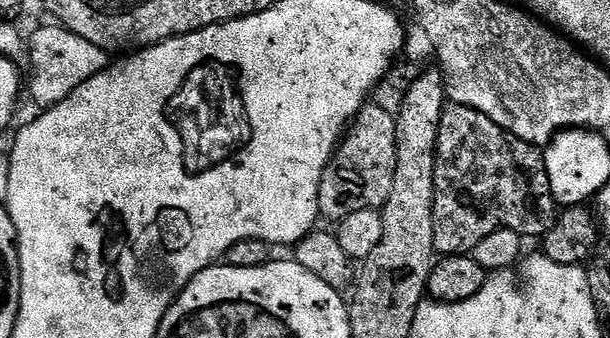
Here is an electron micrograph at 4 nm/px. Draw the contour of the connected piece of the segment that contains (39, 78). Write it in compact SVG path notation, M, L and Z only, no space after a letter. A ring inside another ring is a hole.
M50 23L54 25L42 25L35 31L31 37L28 37L28 57L30 53L30 81L28 77L28 89L30 85L30 97L38 104L38 107L49 107L60 103L64 99L68 99L68 95L72 95L72 91L76 91L76 87L80 87L80 83L84 83L88 79L92 79L92 75L96 75L100 71L104 71L111 64L111 54L105 53L100 47L96 47L96 43L88 43L88 39L80 39L80 35L76 35L71 29L65 29L60 23Z

